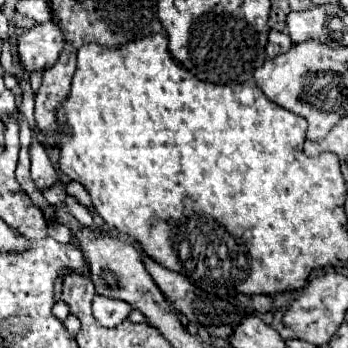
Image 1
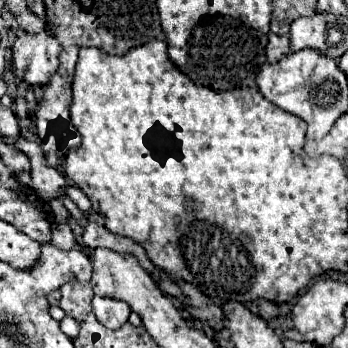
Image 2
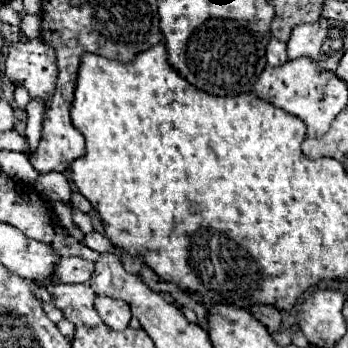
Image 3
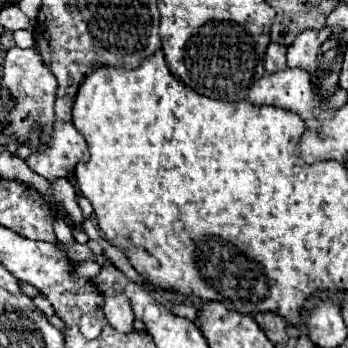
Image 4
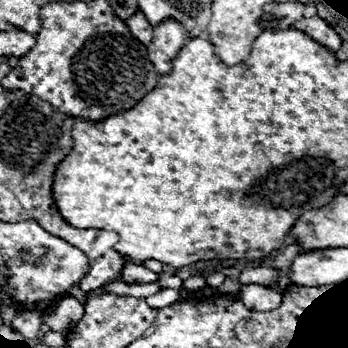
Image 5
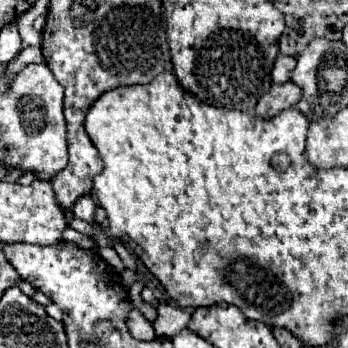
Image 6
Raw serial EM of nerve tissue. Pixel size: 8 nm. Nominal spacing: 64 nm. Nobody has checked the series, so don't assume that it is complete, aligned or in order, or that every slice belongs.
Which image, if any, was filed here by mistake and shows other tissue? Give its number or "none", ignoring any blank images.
none

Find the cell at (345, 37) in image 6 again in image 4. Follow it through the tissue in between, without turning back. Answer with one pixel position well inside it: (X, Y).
(347, 16)

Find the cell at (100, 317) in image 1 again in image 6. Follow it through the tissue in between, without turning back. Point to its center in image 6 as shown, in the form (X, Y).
(139, 328)

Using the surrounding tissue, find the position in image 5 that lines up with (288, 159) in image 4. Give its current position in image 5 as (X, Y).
(228, 73)

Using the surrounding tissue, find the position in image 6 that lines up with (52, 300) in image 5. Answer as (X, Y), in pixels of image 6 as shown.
(12, 151)

